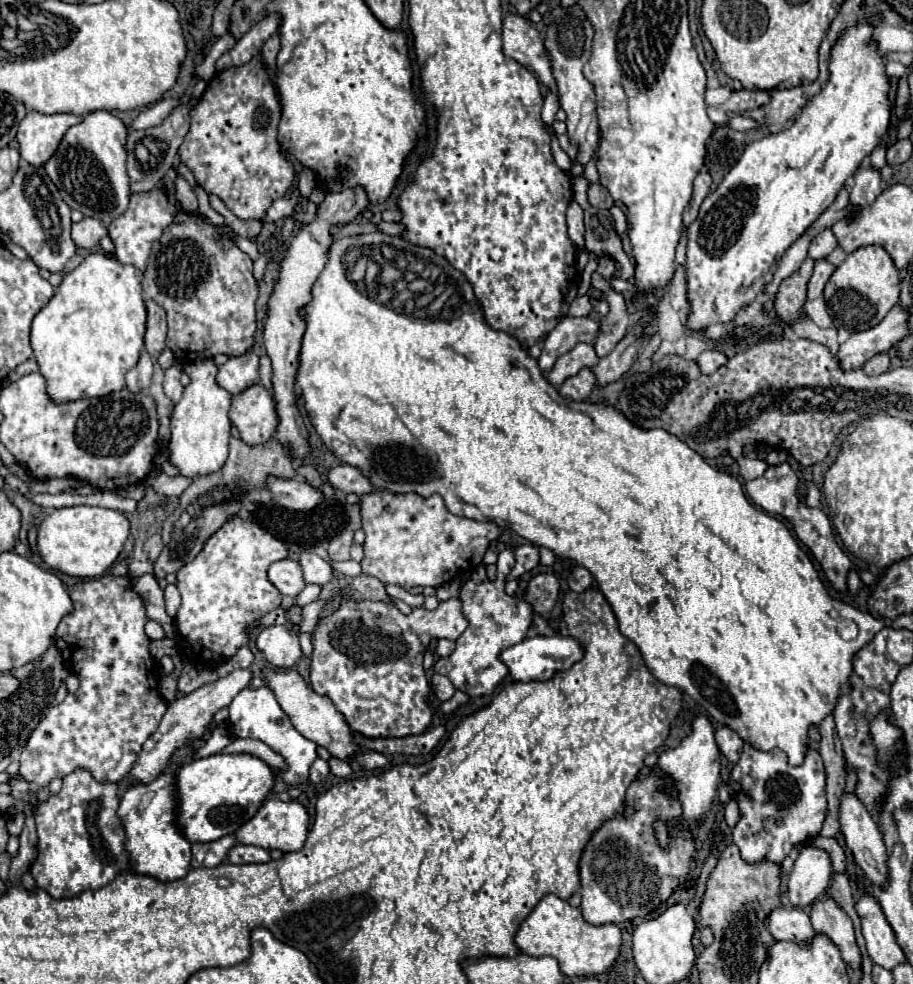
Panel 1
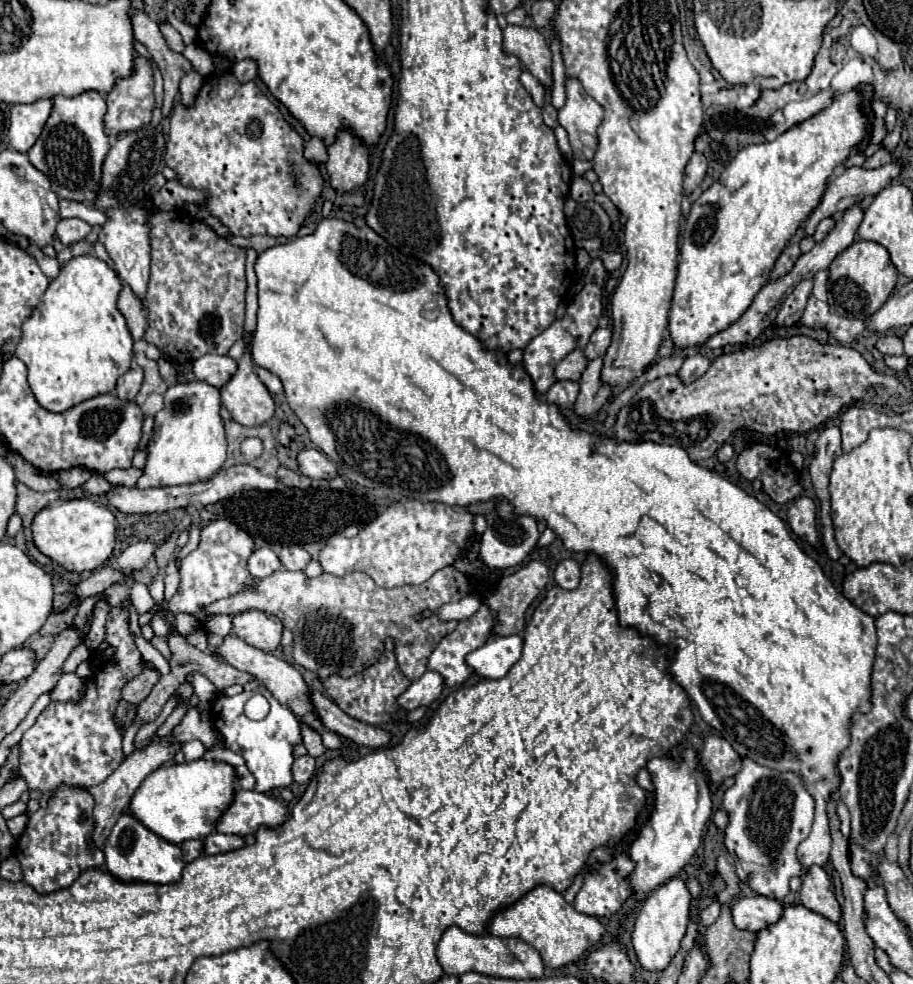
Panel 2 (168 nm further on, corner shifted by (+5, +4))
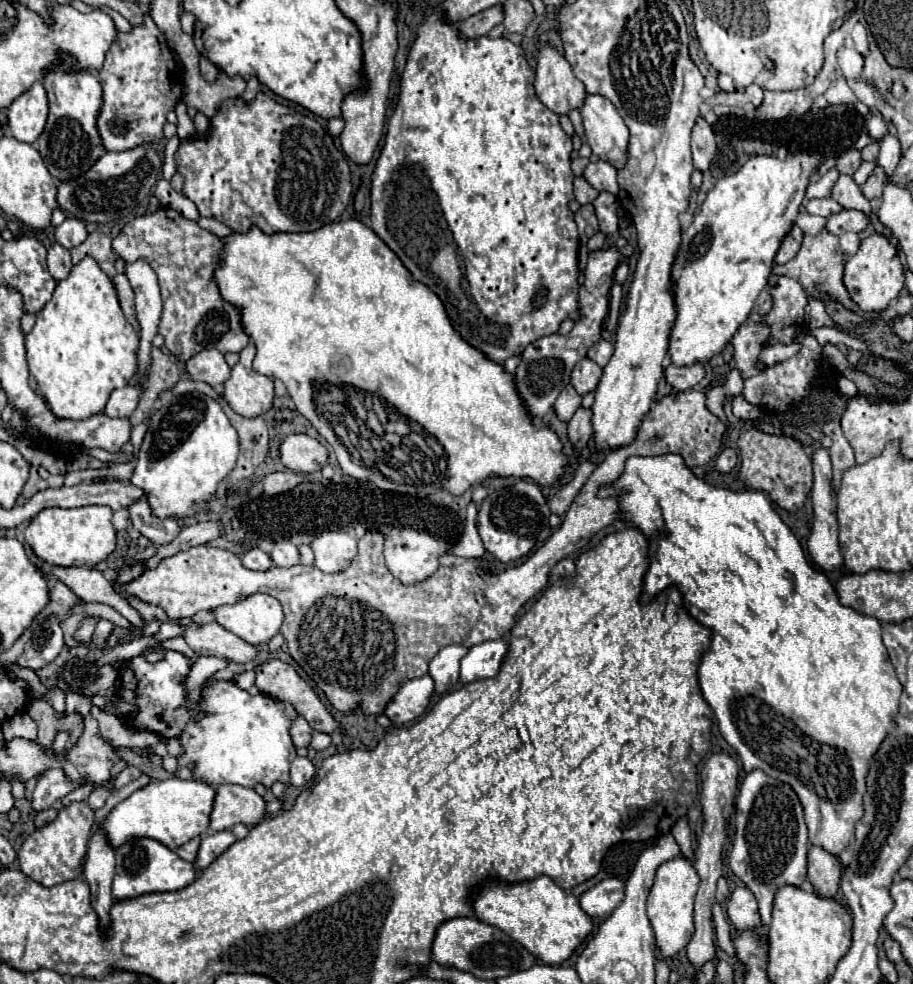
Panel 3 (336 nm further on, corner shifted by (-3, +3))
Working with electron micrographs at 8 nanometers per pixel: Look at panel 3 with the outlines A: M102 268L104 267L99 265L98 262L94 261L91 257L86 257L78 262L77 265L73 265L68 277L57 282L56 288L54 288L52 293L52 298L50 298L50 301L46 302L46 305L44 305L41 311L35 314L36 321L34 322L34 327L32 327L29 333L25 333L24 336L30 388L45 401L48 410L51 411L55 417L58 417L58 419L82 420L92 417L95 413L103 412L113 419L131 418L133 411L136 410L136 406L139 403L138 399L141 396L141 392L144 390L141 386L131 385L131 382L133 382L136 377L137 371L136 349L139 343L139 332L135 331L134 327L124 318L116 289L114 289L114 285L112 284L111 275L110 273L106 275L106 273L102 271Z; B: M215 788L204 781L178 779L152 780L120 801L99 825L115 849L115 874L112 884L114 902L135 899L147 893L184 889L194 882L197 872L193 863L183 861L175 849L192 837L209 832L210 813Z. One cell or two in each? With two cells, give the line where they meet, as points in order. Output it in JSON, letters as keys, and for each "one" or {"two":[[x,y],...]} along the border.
{"A":{"two":[[130,384],[117,388],[107,398],[103,411]]},"B":{"two":[[115,850],[131,838],[147,837],[161,842],[174,851]]}}

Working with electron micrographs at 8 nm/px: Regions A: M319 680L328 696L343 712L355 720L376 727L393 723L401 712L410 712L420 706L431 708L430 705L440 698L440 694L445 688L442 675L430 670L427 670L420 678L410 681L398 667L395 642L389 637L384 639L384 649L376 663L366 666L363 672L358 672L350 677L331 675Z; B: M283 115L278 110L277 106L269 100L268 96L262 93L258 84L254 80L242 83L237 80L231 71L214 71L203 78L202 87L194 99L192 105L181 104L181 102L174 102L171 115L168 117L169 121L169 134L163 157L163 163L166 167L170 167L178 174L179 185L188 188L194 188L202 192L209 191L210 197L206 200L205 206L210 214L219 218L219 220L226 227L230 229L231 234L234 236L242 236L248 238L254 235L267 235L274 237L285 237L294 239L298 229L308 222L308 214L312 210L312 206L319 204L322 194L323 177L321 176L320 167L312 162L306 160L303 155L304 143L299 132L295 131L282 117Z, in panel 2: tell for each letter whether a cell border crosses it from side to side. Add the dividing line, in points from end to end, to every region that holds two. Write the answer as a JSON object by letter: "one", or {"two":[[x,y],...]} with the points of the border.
{"A":{"two":[[411,681],[397,698],[401,711]]},"B":"one"}

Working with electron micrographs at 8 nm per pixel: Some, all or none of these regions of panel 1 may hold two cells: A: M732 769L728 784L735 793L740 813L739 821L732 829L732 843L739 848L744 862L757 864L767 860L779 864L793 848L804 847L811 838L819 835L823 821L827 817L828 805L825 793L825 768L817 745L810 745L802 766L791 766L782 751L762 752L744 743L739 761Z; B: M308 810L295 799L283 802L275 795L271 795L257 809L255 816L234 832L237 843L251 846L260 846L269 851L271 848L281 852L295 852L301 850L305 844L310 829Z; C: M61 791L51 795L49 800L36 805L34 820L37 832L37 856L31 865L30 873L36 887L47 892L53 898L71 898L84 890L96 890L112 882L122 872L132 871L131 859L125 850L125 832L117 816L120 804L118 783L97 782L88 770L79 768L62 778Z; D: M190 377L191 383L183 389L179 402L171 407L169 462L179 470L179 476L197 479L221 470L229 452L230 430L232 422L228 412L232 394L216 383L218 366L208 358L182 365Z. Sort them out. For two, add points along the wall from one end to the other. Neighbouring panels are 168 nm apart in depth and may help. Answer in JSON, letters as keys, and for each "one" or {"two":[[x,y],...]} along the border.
{"A":"one","B":"one","C":"one","D":"one"}

